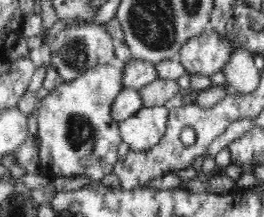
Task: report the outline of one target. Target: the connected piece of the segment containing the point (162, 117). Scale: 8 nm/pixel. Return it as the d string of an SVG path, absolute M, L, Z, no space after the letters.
M142 106L132 117L119 121L119 132L129 151L148 151L158 145L166 129L168 114L166 106Z

